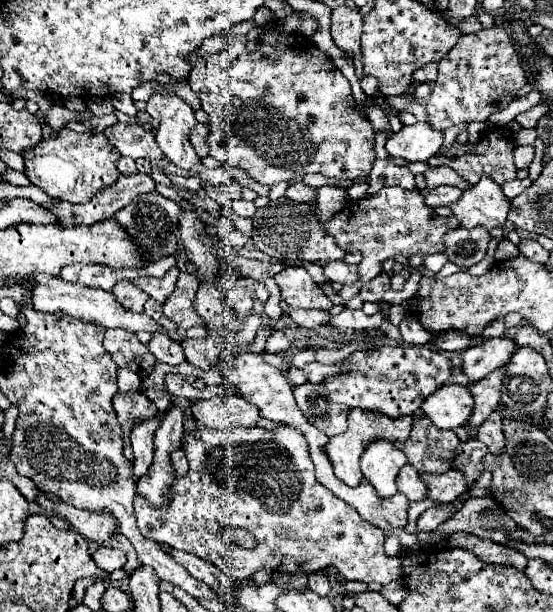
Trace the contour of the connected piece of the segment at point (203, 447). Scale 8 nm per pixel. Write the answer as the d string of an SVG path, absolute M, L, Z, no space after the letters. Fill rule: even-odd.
M288 425L272 431L262 427L240 427L226 431L202 427L190 435L184 435L182 449L190 463L190 471L172 485L170 503L162 509L152 509L142 497L134 499L138 529L146 539L162 541L204 561L210 561L222 573L240 581L250 579L256 571L262 569L290 575L310 575L330 565L334 565L346 581L386 585L390 581L402 579L400 557L390 557L384 553L386 533L364 521L356 509L328 493L328 489L318 483L308 453L308 441L298 429L290 429ZM224 529L250 531L256 539L256 547L242 549L240 545L224 543Z

